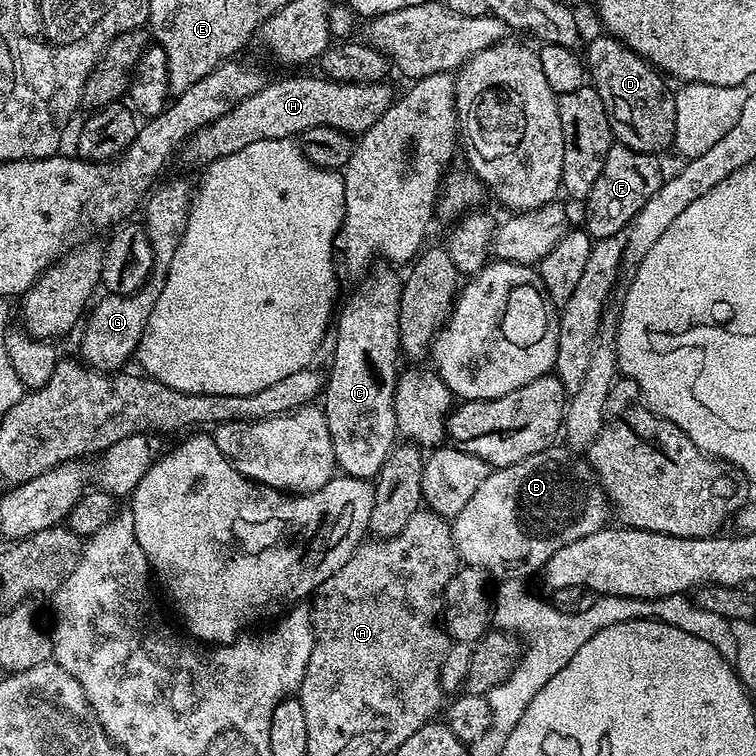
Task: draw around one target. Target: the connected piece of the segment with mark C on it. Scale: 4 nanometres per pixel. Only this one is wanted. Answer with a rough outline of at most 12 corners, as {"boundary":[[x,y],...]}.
{"boundary":[[378,264],[339,309],[322,393],[337,469],[398,440],[402,280]]}

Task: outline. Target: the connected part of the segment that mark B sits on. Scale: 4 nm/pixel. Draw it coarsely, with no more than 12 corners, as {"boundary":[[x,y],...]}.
{"boundary":[[550,446],[489,471],[451,526],[467,567],[539,573],[609,523],[591,464]]}

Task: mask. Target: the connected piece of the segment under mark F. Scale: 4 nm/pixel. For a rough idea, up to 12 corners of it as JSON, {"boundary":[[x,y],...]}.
{"boundary":[[613,143],[583,205],[593,241],[619,235],[666,179]]}

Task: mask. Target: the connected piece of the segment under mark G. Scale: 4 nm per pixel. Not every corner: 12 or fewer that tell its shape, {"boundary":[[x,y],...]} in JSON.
{"boundary":[[168,180],[142,223],[152,275],[129,296],[101,295],[83,321],[87,367],[119,373],[144,338],[184,237],[193,185]]}

